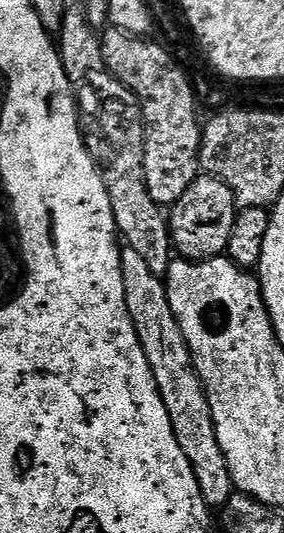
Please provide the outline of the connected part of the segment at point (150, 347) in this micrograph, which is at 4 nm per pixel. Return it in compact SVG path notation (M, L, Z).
M130 251L122 254L119 271L124 287L124 301L135 333L139 337L139 346L151 368L155 386L159 388L165 411L173 423L173 431L181 451L195 468L195 478L200 494L208 506L222 507L233 496L231 476L225 463L225 455L217 443L207 396L203 392L203 383L191 363L191 353L187 350L185 339L169 307L166 284L156 273L149 271L149 265L138 255Z

